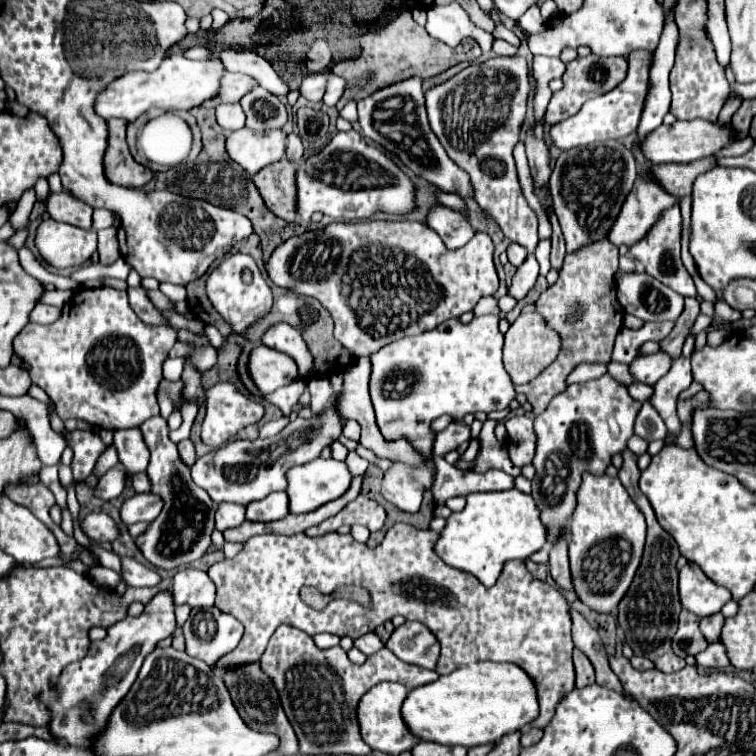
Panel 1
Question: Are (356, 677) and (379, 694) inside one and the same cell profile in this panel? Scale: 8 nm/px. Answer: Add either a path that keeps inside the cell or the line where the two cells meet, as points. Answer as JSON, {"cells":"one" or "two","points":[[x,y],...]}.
{"cells":"two","points":[[373,750],[360,735],[356,717],[358,701],[362,698],[362,695],[366,694],[366,691],[369,691],[378,683],[401,683],[409,690]]}

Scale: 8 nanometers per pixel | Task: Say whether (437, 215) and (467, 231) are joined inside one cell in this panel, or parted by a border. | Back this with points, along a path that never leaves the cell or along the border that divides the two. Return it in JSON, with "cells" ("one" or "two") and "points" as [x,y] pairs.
{"cells":"one","points":[[466,228]]}

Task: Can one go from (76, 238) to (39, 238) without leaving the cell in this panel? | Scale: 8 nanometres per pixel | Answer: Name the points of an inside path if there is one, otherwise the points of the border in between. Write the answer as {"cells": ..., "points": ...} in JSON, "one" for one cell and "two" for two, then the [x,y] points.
{"cells":"one","points":[[57,243]]}

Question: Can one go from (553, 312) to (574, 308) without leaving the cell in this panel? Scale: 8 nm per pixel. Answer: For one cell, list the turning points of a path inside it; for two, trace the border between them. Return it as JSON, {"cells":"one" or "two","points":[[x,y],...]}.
{"cells":"one","points":[[563,309]]}

